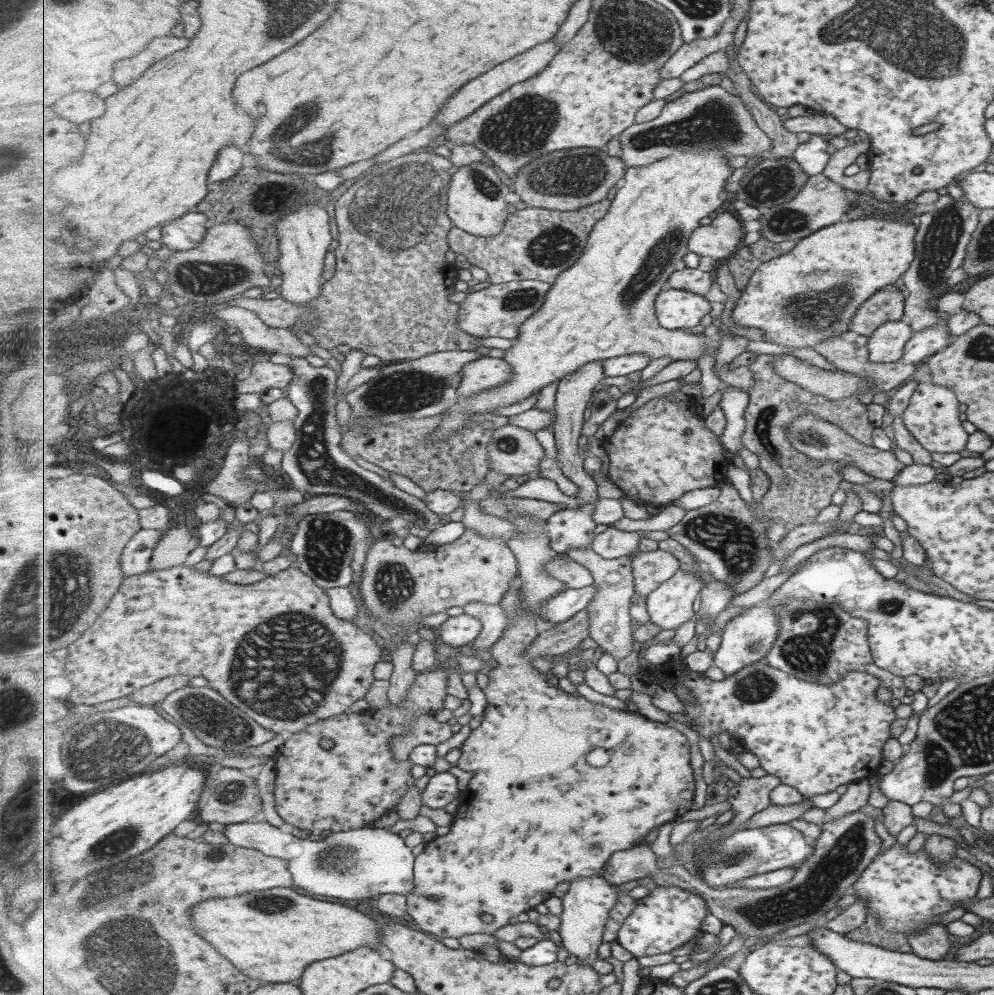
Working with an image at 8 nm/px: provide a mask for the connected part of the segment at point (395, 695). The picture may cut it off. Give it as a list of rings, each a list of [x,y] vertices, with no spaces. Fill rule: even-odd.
[[[408,639],[406,642],[401,642],[401,646],[392,646],[392,648],[396,648],[396,651],[393,651],[394,671],[390,678],[393,684],[390,690],[390,699],[391,703],[402,705],[420,673],[414,670],[416,646],[410,644]]]

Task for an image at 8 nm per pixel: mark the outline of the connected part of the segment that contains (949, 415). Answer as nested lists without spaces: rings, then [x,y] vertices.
[[[929,379],[920,383],[914,390],[908,407],[901,416],[905,428],[928,451],[958,452],[964,450],[969,434],[960,421],[960,402],[956,394],[945,386],[932,384]]]

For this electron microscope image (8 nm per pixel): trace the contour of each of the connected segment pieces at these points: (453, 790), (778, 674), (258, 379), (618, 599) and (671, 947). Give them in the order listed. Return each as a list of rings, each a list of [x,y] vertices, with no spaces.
[[[449,771],[437,772],[430,777],[422,792],[422,804],[432,809],[440,809],[454,800],[462,800],[463,796],[464,792],[460,791],[457,775],[454,776]]]
[[[767,658],[720,681],[692,670],[683,660],[672,661],[662,668],[654,667],[656,670],[647,679],[649,683],[654,684],[654,678],[657,684],[664,683],[672,689],[684,686],[698,699],[698,704],[685,706],[685,714],[695,722],[692,729],[699,730],[699,734],[708,739],[727,731],[731,736],[745,741],[747,750],[760,757],[770,777],[780,778],[782,783],[797,788],[806,798],[831,793],[837,786],[871,778],[883,761],[882,747],[891,737],[890,724],[896,716],[888,702],[880,702],[876,698],[881,680],[866,671],[851,670],[838,682],[828,686],[810,682],[809,679],[794,678],[785,670],[772,666]]]
[[[260,361],[251,370],[248,378],[242,384],[242,392],[258,392],[264,394],[272,388],[290,384],[294,379],[291,367],[274,364],[270,361]]]
[[[593,547],[570,549],[567,554],[594,574],[594,586],[598,587],[598,598],[594,598],[593,604],[588,609],[592,616],[592,628],[590,628],[592,639],[605,652],[614,655],[618,660],[630,656],[636,644],[634,618],[631,613],[634,595],[636,595],[633,561],[626,556],[616,559],[604,558]]]
[[[659,883],[647,897],[639,900],[635,911],[619,931],[618,942],[636,958],[675,953],[676,948],[684,947],[690,940],[698,940],[704,933],[702,924],[708,914],[713,914],[713,910],[709,900],[703,896],[687,888]]]

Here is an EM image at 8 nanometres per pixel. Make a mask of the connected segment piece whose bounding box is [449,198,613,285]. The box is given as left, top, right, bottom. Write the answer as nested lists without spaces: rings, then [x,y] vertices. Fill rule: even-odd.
[[[607,198],[576,212],[533,207],[515,210],[506,224],[506,230],[497,237],[481,237],[455,227],[449,234],[449,243],[454,252],[465,255],[472,264],[488,270],[492,284],[525,280],[553,285],[560,274],[581,260],[590,244],[591,234],[598,222],[608,216],[612,205],[613,200]]]

